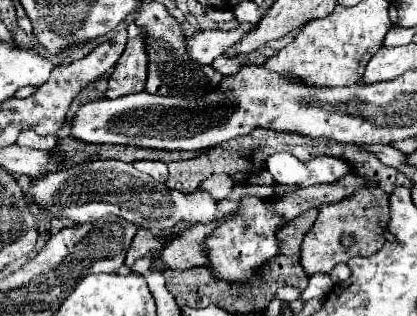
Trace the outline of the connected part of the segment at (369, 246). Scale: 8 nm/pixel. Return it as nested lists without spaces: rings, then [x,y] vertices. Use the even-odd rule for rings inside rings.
[[[360,188],[352,196],[346,196],[338,202],[318,206],[318,218],[312,230],[304,236],[302,242],[302,268],[308,276],[316,272],[330,272],[336,264],[348,262],[352,256],[370,256],[378,252],[384,244],[382,234],[388,228],[390,210],[388,210],[388,194],[378,192],[380,188]],[[344,234],[354,234],[354,244],[344,246],[340,240]]]

